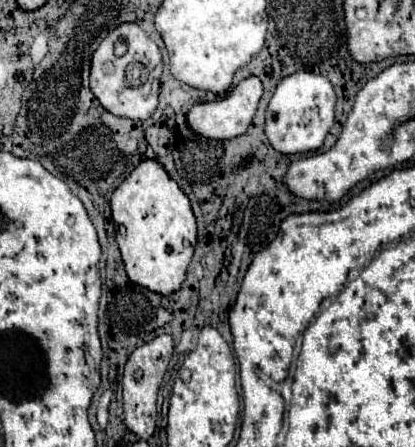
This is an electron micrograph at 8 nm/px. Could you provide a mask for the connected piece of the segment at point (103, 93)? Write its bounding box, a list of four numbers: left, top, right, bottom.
[91,24,163,120]

